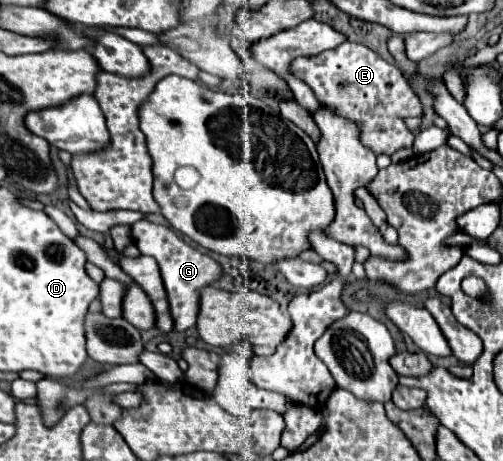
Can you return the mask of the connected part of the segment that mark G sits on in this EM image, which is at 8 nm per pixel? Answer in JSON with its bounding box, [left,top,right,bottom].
[131,219,223,331]

